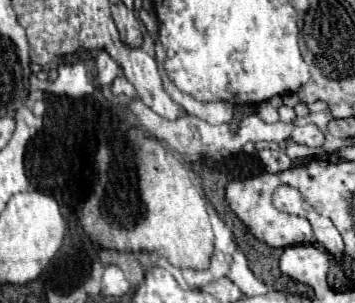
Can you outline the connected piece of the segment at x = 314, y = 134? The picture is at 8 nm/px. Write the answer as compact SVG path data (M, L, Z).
M315 124L295 126L291 132L291 140L303 146L321 146L323 144L323 132Z

